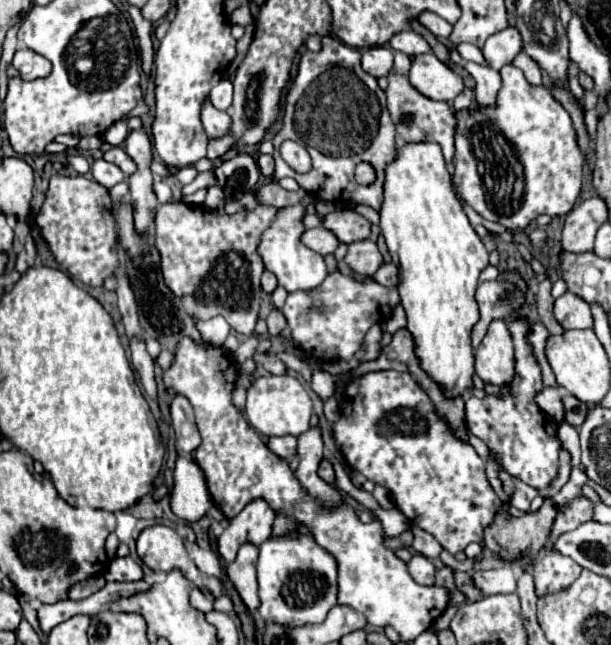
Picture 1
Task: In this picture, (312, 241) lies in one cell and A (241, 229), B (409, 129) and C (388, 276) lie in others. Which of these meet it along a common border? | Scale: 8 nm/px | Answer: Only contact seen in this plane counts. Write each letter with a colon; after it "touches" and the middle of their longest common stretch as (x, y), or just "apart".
A: apart
B: apart
C: apart

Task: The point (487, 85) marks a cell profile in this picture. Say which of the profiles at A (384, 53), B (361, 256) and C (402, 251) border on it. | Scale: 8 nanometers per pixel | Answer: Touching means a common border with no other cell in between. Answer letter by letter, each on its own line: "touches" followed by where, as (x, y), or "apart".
A: apart
B: apart
C: apart

